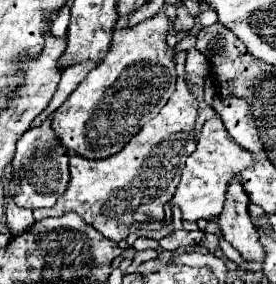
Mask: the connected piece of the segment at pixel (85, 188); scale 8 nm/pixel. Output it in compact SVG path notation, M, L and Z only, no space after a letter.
M186 52L174 56L178 80L176 92L166 106L114 156L102 160L88 160L70 152L70 180L66 192L52 208L34 210L34 218L62 216L76 212L86 224L94 226L108 240L118 242L130 234L134 222L160 222L164 218L164 204L174 196L180 182L182 162L194 152L194 122L196 122L196 96L188 90L184 80Z

